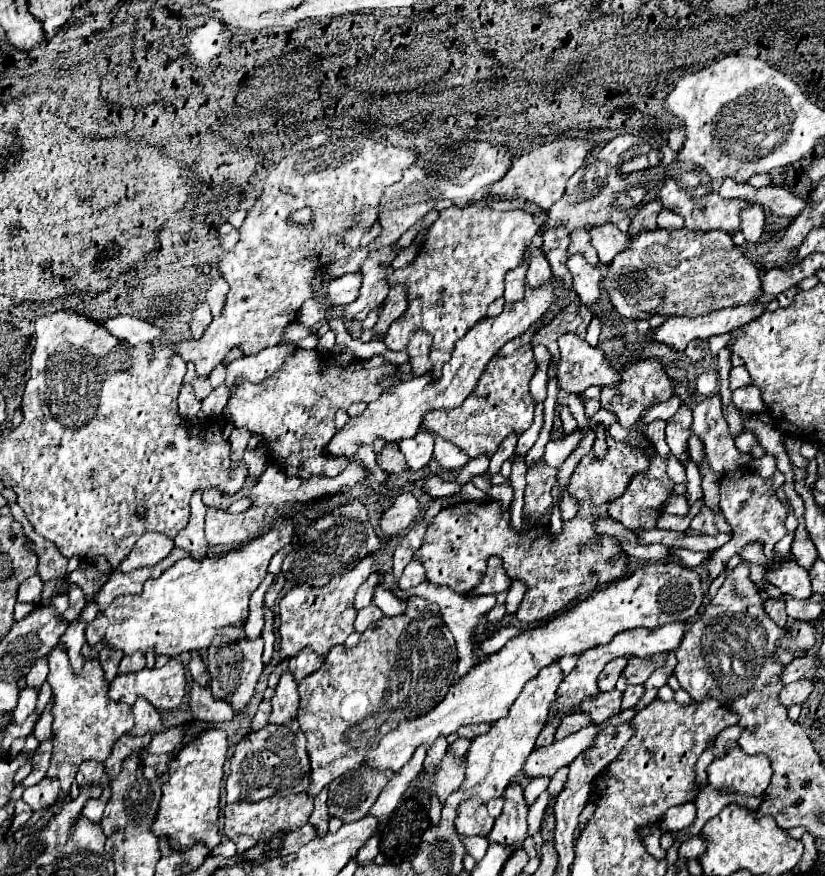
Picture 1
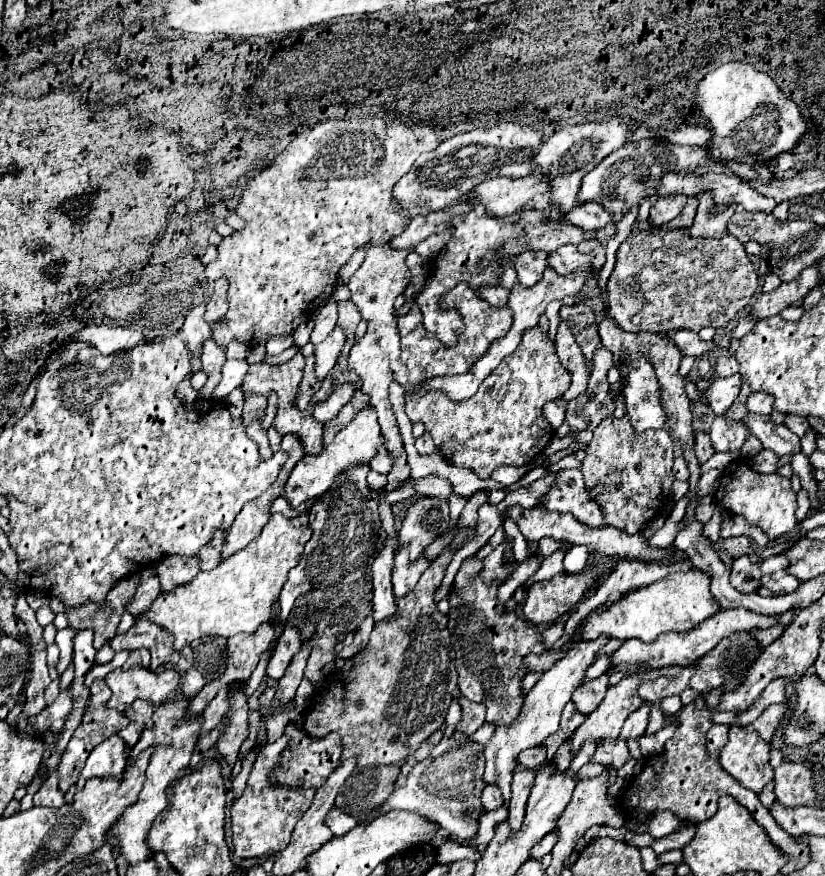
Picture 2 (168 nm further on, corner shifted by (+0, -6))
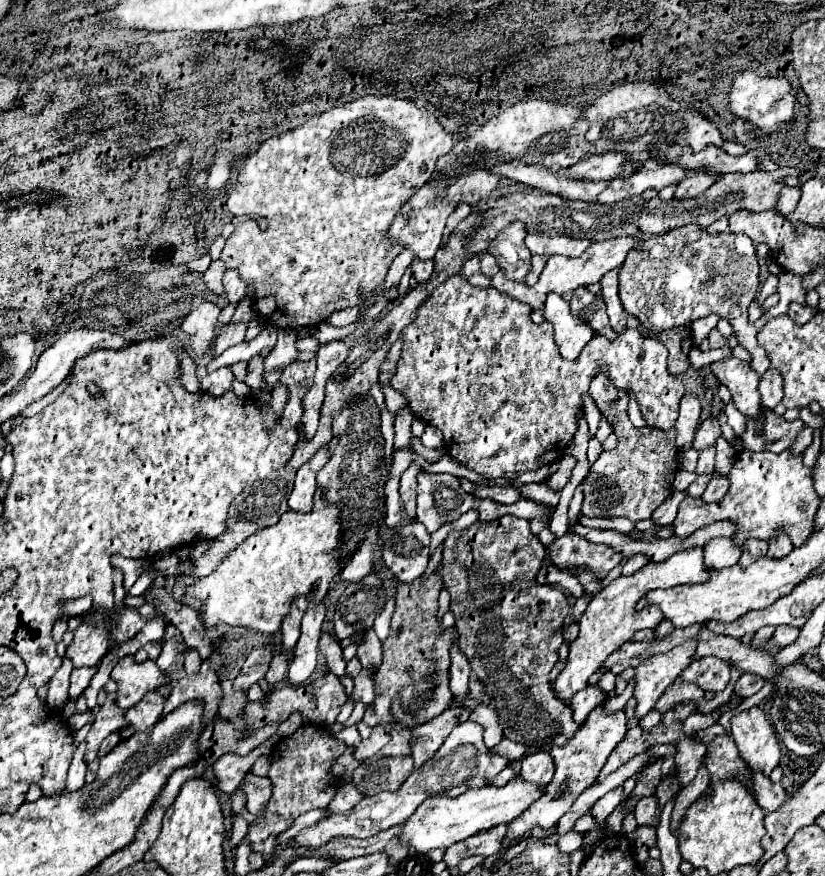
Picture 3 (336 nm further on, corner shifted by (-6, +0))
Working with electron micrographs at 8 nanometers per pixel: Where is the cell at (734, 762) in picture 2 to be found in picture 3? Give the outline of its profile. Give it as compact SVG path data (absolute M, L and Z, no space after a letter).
M758 706L744 710L730 720L730 726L740 758L752 770L760 770L764 776L770 776L780 762L780 744L764 712Z

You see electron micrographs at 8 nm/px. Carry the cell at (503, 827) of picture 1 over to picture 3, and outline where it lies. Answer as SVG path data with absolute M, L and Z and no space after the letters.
M546 750L526 754L520 766L520 778L534 782L536 786L546 786L554 776L554 762Z

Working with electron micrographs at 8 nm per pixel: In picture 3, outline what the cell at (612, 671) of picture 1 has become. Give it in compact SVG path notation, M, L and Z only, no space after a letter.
M592 684L592 686L586 686L584 690L580 690L572 702L568 704L574 712L574 720L576 722L584 722L588 718L588 714L606 700L606 694L598 690L598 684Z

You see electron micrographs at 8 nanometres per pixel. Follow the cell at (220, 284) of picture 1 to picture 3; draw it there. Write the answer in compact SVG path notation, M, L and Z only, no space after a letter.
M228 269L225 272L224 292L226 292L230 304L238 304L238 302L244 298L244 294L246 294L246 284L244 284L244 280L240 280L237 270Z

